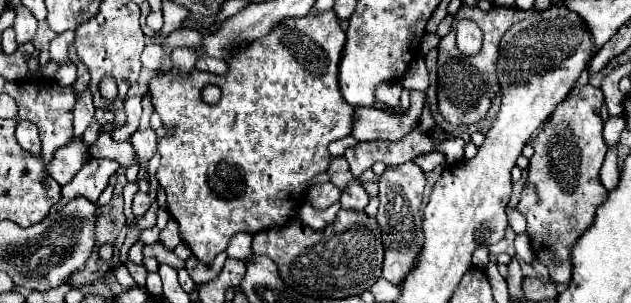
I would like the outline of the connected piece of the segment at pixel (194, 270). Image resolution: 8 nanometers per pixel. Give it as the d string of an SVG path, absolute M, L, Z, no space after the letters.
M222 252L222 254L218 254L210 264L202 264L198 258L190 256L190 258L186 260L186 270L188 270L190 278L192 278L198 286L200 286L200 284L208 284L210 280L214 280L214 278L222 272L222 266L224 266L226 258L228 258L228 254Z

